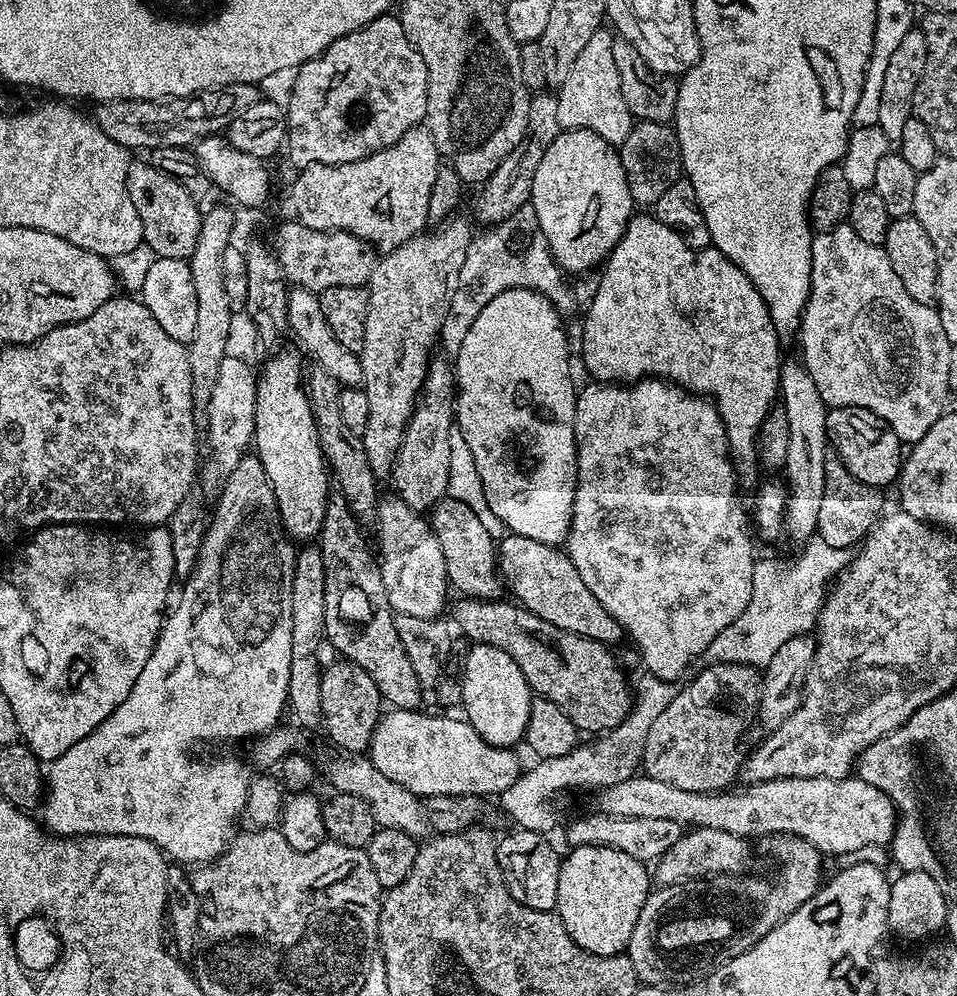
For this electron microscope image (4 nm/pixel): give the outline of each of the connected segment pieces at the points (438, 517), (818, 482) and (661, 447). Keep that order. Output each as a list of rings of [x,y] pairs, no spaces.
[[[451,498],[439,500],[430,509],[430,523],[432,533],[438,538],[438,544],[442,546],[442,556],[446,558],[446,574],[448,575],[449,585],[453,589],[460,591],[459,595],[473,600],[498,600],[501,599],[506,585],[500,575],[498,567],[498,544],[494,539],[493,533],[482,522],[478,522],[478,514],[466,506],[466,502],[458,502]]]
[[[799,359],[783,365],[780,370],[779,399],[786,410],[786,419],[790,421],[790,442],[786,449],[784,468],[788,472],[788,511],[784,513],[786,532],[799,542],[807,542],[817,535],[818,506],[822,506],[822,490],[826,490],[826,454],[830,450],[828,443],[828,405],[822,402],[814,378],[804,369]]]
[[[645,378],[635,382],[623,384],[610,384],[607,382],[588,382],[588,385],[581,387],[576,393],[576,413],[574,414],[574,434],[576,435],[576,493],[574,494],[574,506],[572,507],[572,521],[570,522],[570,530],[566,541],[566,551],[570,559],[574,562],[574,566],[578,570],[578,578],[582,578],[582,582],[586,582],[586,587],[590,589],[590,594],[594,594],[594,598],[598,598],[598,602],[602,602],[602,606],[607,612],[623,626],[627,639],[636,643],[636,648],[640,651],[640,656],[644,659],[644,664],[649,673],[657,676],[659,680],[667,680],[669,682],[679,681],[679,676],[691,666],[697,659],[703,657],[704,651],[710,646],[710,642],[714,642],[714,638],[718,638],[718,634],[722,634],[722,630],[726,630],[726,626],[730,626],[730,622],[734,622],[734,618],[738,618],[742,614],[742,610],[746,610],[746,606],[752,597],[752,583],[754,582],[754,566],[757,557],[752,556],[752,540],[748,537],[748,524],[750,528],[750,520],[744,514],[744,508],[740,505],[740,496],[736,493],[738,489],[738,477],[735,467],[728,455],[728,439],[726,438],[726,430],[724,422],[715,404],[711,400],[697,396],[696,393],[682,388],[678,384],[673,384],[667,380],[659,378]]]

